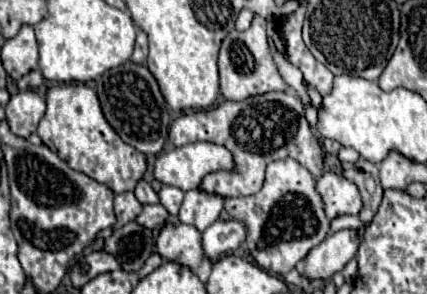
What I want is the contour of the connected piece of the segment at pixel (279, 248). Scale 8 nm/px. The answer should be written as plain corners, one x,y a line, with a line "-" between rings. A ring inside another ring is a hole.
291,158
275,160
267,166
265,184
257,194
225,198
225,210
231,218
247,224
247,248
253,260
263,270
277,276
295,268
329,232
329,218
323,212
323,200
319,200
319,194
315,192
315,178

